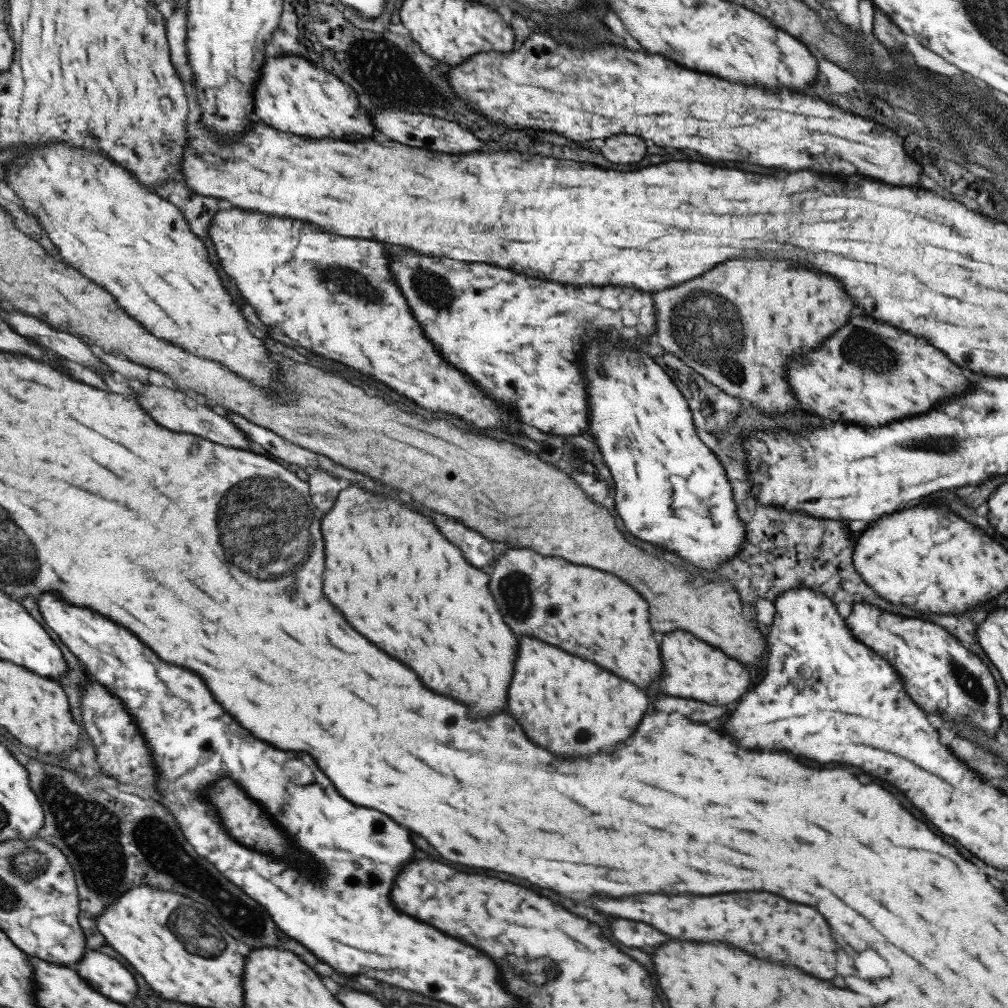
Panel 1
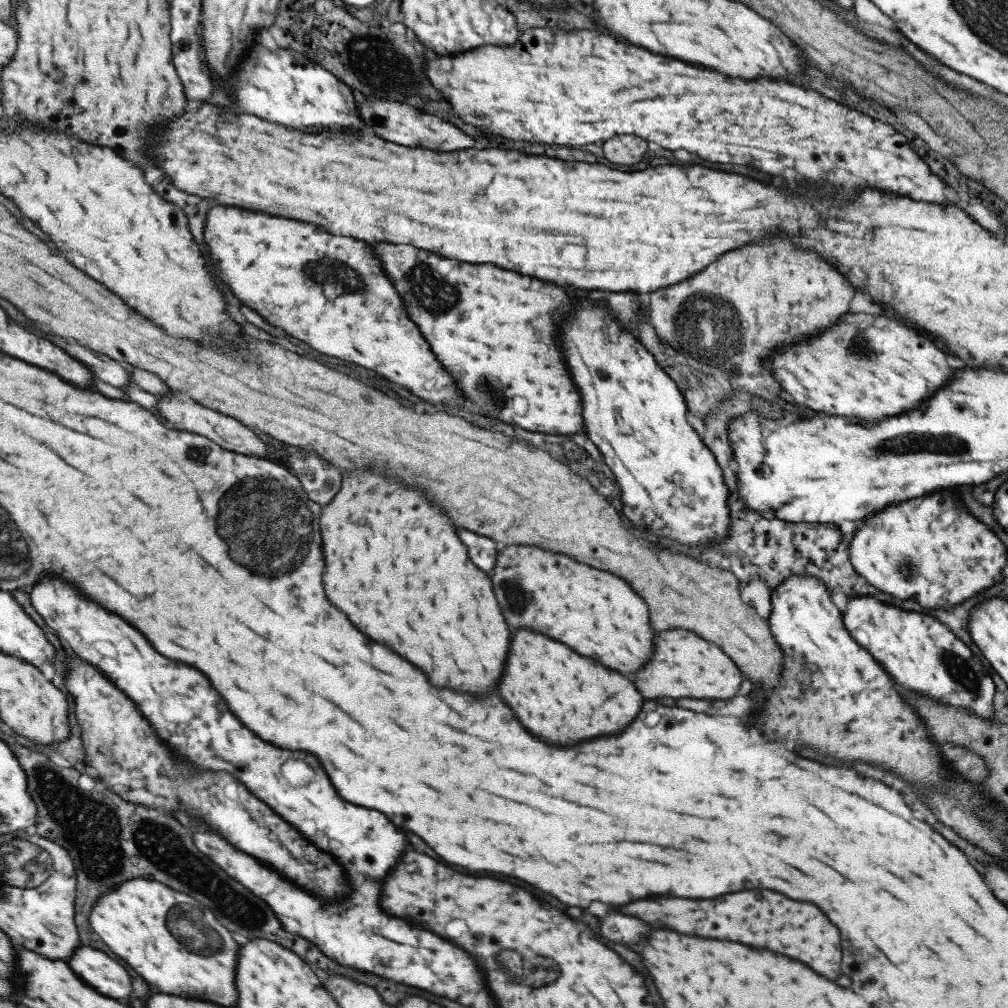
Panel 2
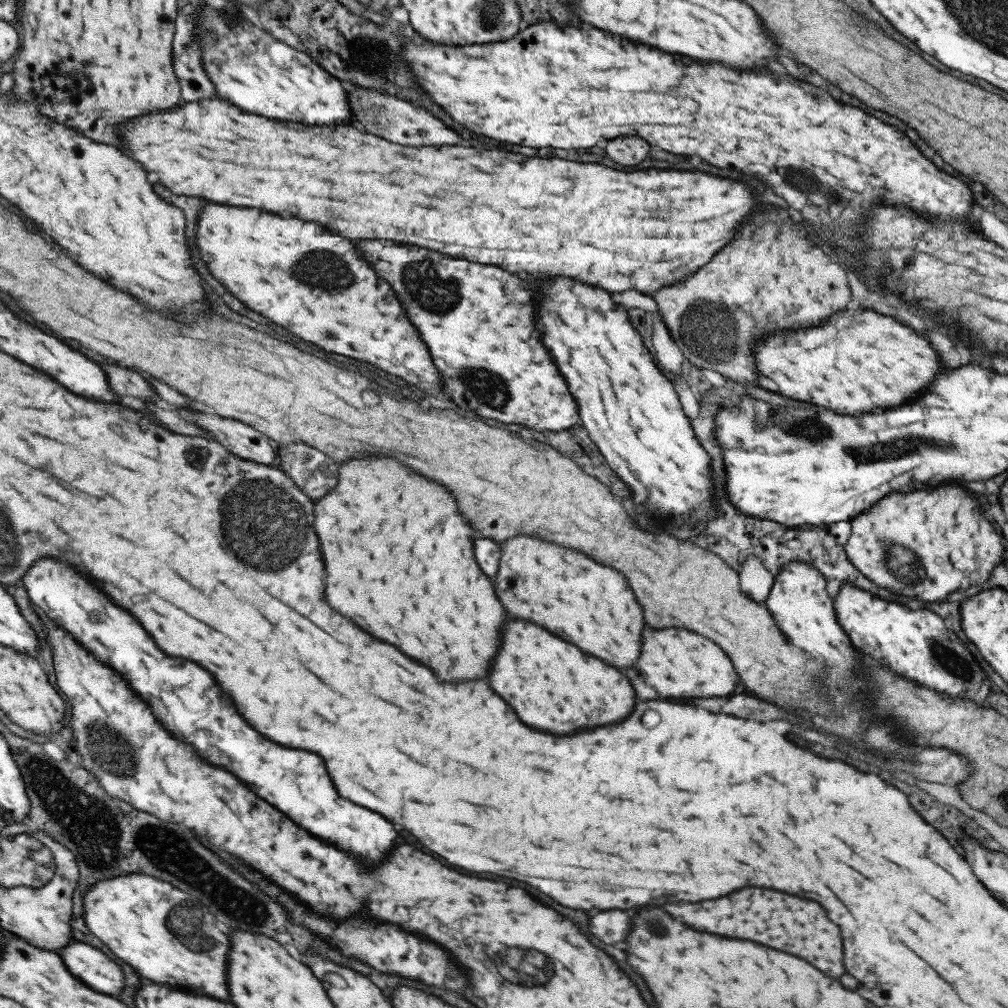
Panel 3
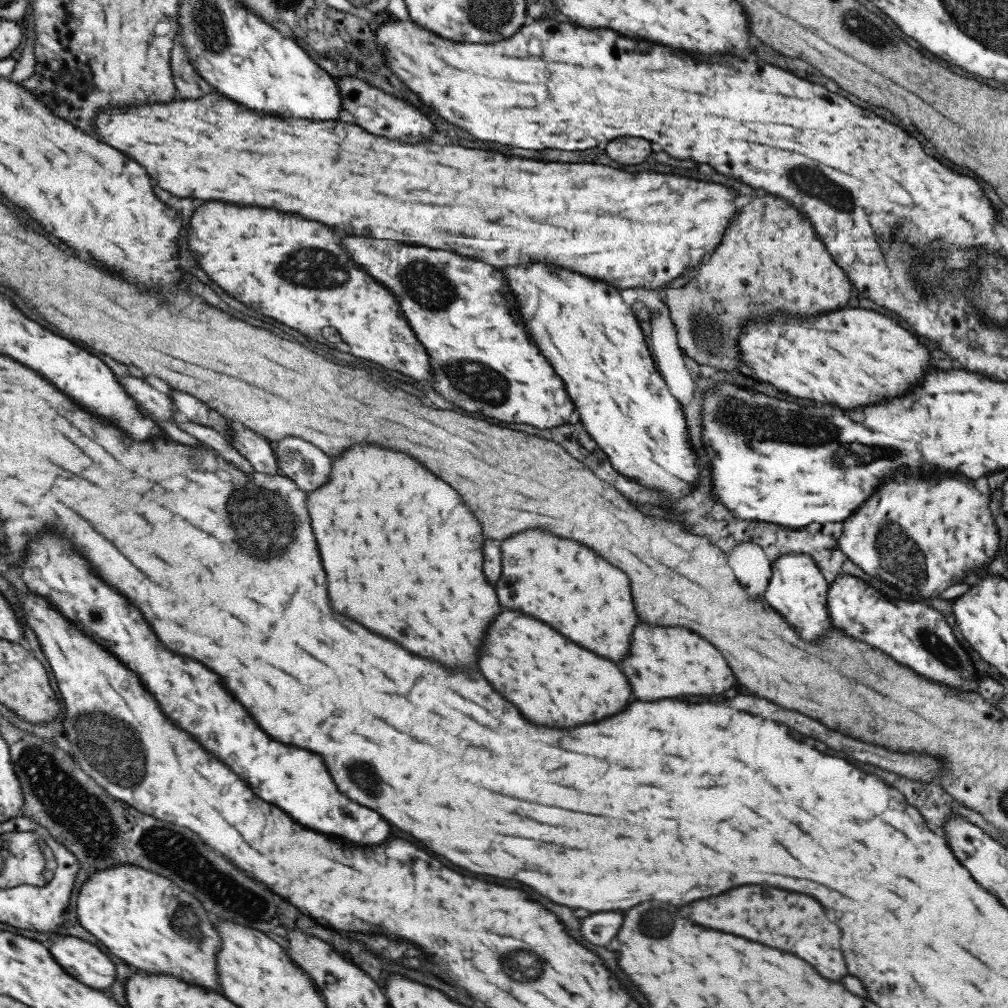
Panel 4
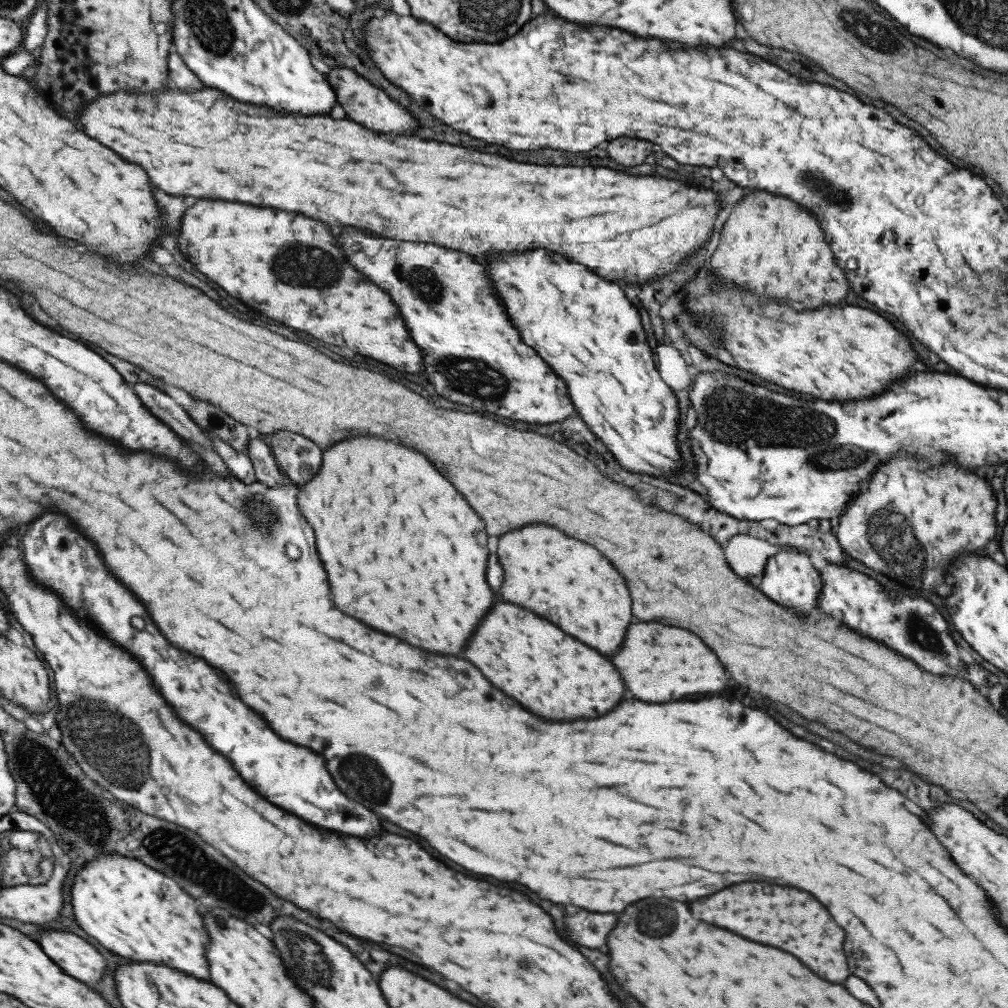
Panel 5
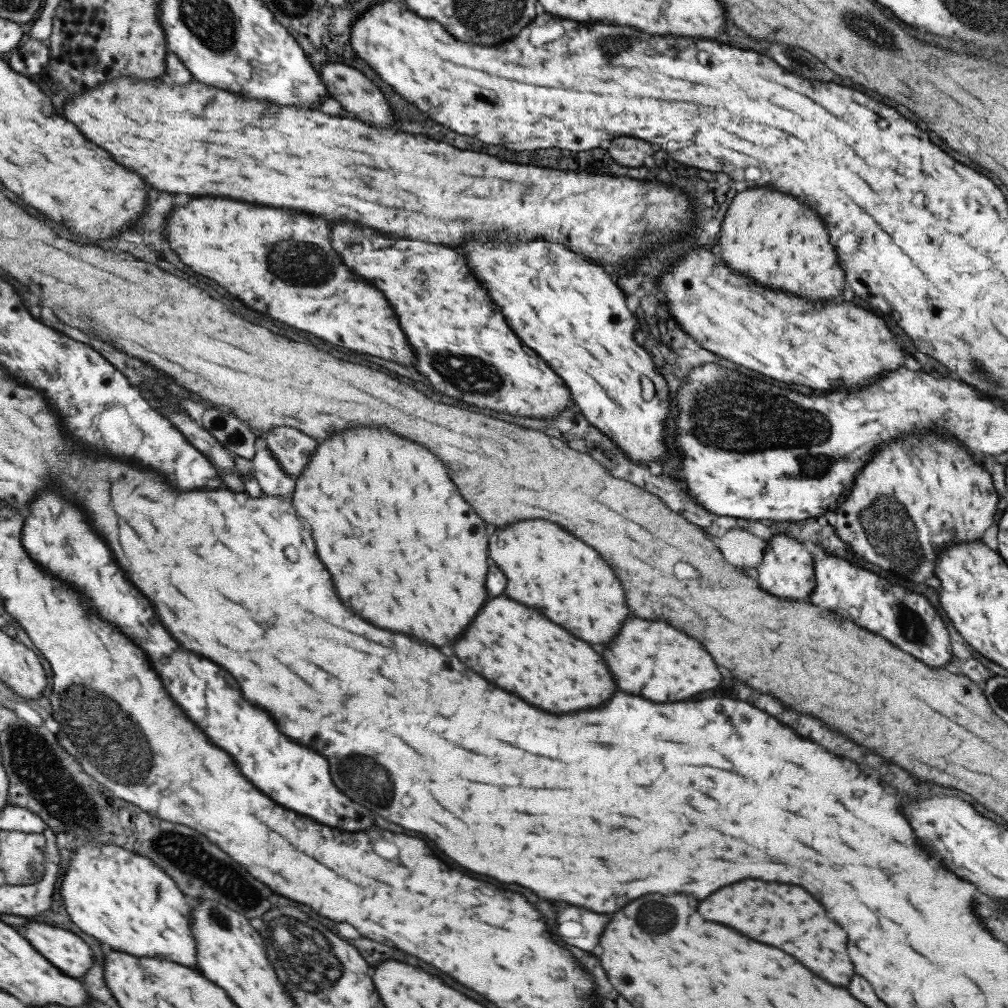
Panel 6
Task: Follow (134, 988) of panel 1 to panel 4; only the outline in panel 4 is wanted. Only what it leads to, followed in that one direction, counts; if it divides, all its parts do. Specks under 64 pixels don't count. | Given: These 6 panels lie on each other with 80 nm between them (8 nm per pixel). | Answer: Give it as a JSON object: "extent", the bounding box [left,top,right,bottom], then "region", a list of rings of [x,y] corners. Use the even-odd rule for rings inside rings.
{"extent":[47,935,115,991],"region":[[[67,935],[57,941],[52,939],[47,944],[63,968],[83,984],[100,991],[108,990],[115,984],[115,964],[91,942]]]}

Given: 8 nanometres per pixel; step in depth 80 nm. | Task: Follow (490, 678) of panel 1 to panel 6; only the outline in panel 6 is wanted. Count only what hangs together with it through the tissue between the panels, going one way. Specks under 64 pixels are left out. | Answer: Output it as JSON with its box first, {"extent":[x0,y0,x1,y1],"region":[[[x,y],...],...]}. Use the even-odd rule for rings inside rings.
{"extent":[292,428,487,646],"region":[[[359,428],[341,432],[317,448],[317,454],[309,468],[296,478],[296,492],[292,504],[297,508],[299,516],[307,520],[311,530],[315,532],[315,542],[319,544],[319,556],[323,556],[327,568],[335,576],[335,586],[339,588],[339,596],[347,600],[347,608],[355,608],[359,616],[371,620],[379,628],[387,628],[393,632],[403,632],[407,636],[417,636],[417,640],[427,640],[435,646],[449,646],[473,620],[481,604],[485,602],[485,572],[487,572],[487,536],[483,520],[469,508],[467,502],[459,496],[453,482],[447,478],[443,464],[425,448],[415,442],[393,436],[381,428]]]}

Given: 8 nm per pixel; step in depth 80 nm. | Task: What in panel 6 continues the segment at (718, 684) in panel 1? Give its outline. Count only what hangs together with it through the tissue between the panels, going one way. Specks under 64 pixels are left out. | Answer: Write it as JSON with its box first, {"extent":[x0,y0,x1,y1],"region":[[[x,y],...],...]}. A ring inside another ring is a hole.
{"extent":[603,618,721,702],"region":[[[627,618],[617,638],[603,650],[603,660],[611,668],[619,690],[655,702],[675,702],[711,690],[721,682],[715,662],[701,646],[679,630],[661,622]]]}

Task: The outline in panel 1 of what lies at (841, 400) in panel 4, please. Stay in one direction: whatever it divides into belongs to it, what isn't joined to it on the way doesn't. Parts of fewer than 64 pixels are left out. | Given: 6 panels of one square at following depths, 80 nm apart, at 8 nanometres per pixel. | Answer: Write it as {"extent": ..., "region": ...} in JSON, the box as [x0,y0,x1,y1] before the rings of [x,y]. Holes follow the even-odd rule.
{"extent":[787,316,973,428],"region":[[[871,316],[851,318],[843,328],[831,334],[815,352],[809,352],[807,356],[803,356],[803,360],[791,362],[787,366],[787,382],[791,384],[792,393],[797,396],[797,400],[815,414],[825,416],[833,422],[853,422],[871,428],[923,414],[937,402],[947,400],[949,396],[957,396],[969,390],[969,384],[973,384],[969,378],[963,376],[961,368],[957,368],[947,360],[947,356],[943,356],[943,352]]]}

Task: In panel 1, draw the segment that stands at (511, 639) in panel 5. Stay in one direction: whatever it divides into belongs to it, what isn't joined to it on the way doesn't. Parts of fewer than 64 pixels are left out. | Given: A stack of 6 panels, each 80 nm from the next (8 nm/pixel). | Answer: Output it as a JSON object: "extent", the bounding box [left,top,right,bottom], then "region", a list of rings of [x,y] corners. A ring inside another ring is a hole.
{"extent":[507,636,647,756],"region":[[[523,636],[519,640],[519,656],[515,658],[515,676],[507,690],[507,708],[517,724],[523,728],[525,736],[557,756],[595,756],[615,750],[633,734],[633,726],[639,724],[643,712],[647,710],[647,696],[639,692],[633,684],[619,680],[617,676],[601,670],[599,666],[569,656],[567,652],[543,644],[535,638]]]}

